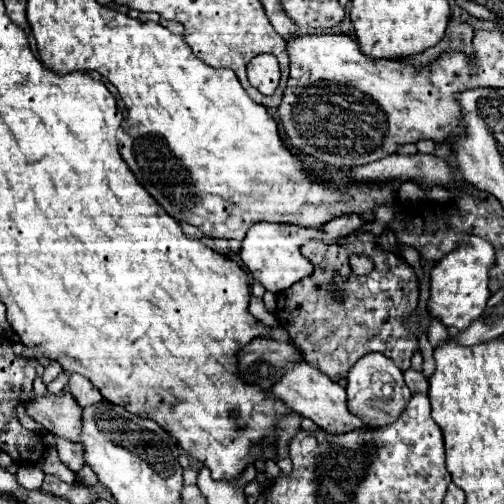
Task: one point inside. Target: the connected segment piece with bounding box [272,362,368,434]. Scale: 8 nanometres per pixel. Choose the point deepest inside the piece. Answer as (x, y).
(309, 392)

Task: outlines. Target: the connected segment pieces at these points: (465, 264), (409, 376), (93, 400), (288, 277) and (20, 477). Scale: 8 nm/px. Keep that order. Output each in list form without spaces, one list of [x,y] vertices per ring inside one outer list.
[[[478,236],[470,238],[470,244],[460,246],[456,252],[444,256],[430,272],[430,314],[442,322],[446,328],[464,330],[472,324],[486,308],[490,296],[488,290],[488,270],[494,264],[494,246]]]
[[[406,370],[404,372],[404,382],[412,392],[428,392],[428,378],[418,372],[418,370]]]
[[[72,374],[66,388],[68,388],[68,392],[78,400],[78,404],[80,404],[82,408],[92,406],[92,404],[98,404],[98,402],[102,400],[100,390],[98,390],[88,378],[84,378],[84,376],[80,376],[80,374]]]
[[[258,222],[254,224],[246,238],[242,240],[240,258],[250,274],[264,284],[270,292],[288,290],[294,282],[312,274],[312,264],[300,254],[300,246],[314,236],[314,230],[296,226],[296,224],[272,224],[272,222]]]
[[[26,464],[26,466],[20,466],[20,470],[16,472],[16,480],[26,490],[40,488],[44,480],[44,472],[38,468],[38,464]]]

